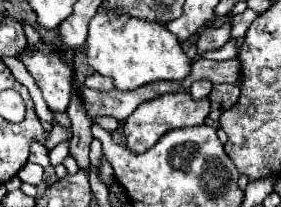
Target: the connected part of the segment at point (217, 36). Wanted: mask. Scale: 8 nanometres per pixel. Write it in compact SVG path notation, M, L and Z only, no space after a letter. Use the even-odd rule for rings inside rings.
M230 23L218 27L218 29L206 29L196 47L198 47L198 55L204 55L208 51L216 51L216 49L222 49L226 43L230 41Z

